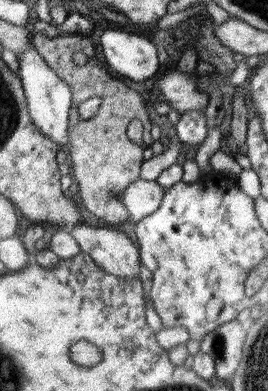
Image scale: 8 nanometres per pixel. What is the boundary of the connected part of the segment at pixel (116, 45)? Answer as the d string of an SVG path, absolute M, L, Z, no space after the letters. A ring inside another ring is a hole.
M107 29L101 34L101 48L103 48L105 60L111 67L110 70L119 72L135 82L143 82L164 69L164 65L157 58L157 48L150 38L139 36L126 31Z

